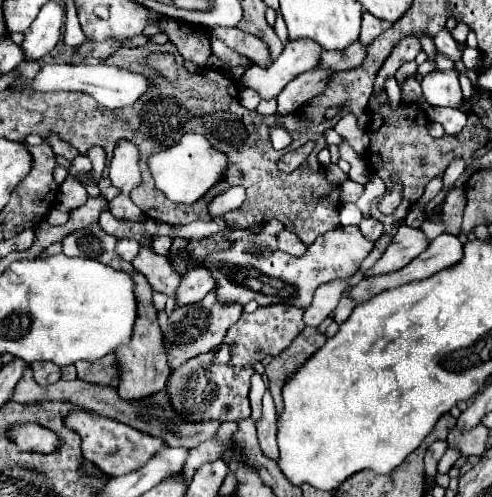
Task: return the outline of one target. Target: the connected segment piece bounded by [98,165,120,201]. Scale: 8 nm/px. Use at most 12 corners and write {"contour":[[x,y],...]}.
{"contour":[[108,165],[98,181],[100,193],[112,201],[120,191],[110,183]]}

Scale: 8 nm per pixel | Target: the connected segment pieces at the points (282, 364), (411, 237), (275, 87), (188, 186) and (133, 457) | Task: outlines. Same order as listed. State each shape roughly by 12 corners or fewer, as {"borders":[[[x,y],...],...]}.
{"borders":[[[306,327],[280,357],[266,365],[276,411],[284,383],[324,343]],[[400,225],[366,275],[392,273],[430,245],[418,227]],[[288,39],[268,67],[252,65],[240,77],[262,99],[278,93],[296,75],[320,65],[322,47]],[[184,135],[148,159],[156,187],[194,203],[226,173],[224,153]],[[72,409],[64,425],[110,477],[144,467],[164,445],[120,421]]]}

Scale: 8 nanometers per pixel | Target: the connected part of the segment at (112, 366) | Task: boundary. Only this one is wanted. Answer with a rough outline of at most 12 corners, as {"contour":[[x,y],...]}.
{"contour":[[114,353],[98,361],[78,361],[78,379],[118,385]]}

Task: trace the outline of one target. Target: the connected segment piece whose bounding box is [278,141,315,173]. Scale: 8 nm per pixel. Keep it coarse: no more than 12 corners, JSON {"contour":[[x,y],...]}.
{"contour":[[309,141],[288,152],[278,162],[278,168],[291,173],[298,168],[315,146]]}

